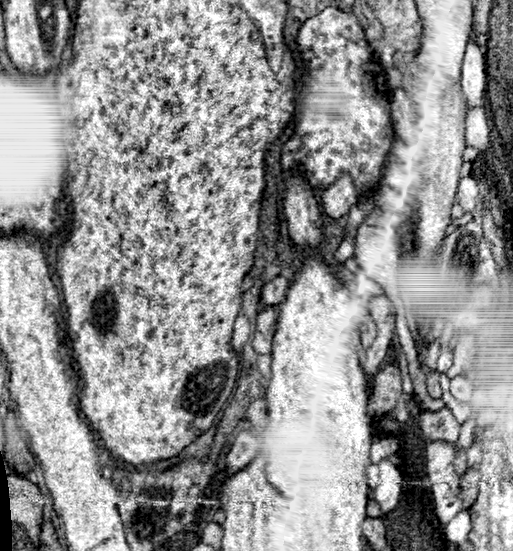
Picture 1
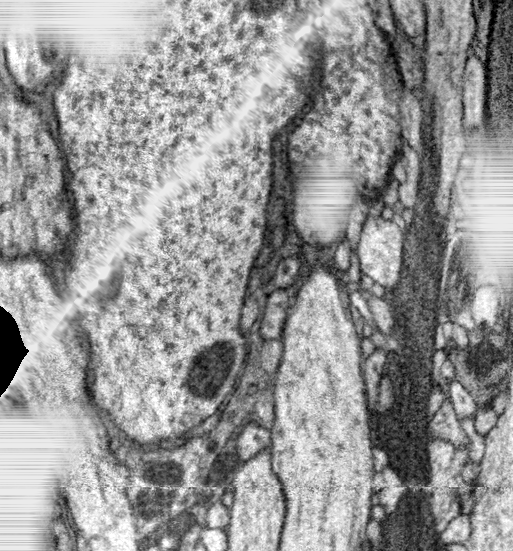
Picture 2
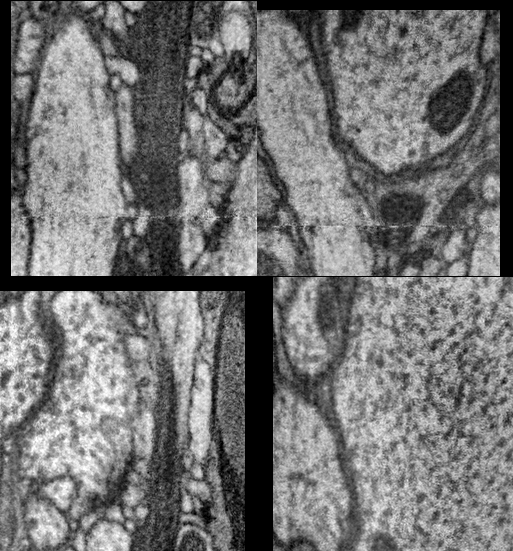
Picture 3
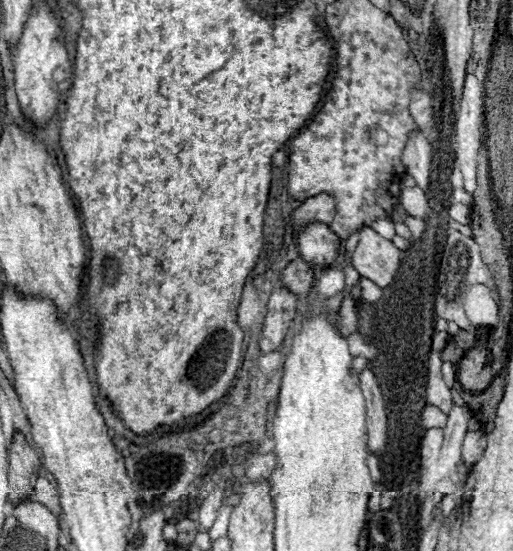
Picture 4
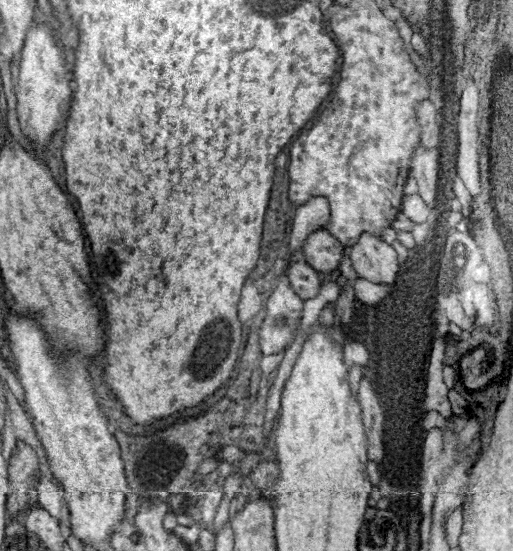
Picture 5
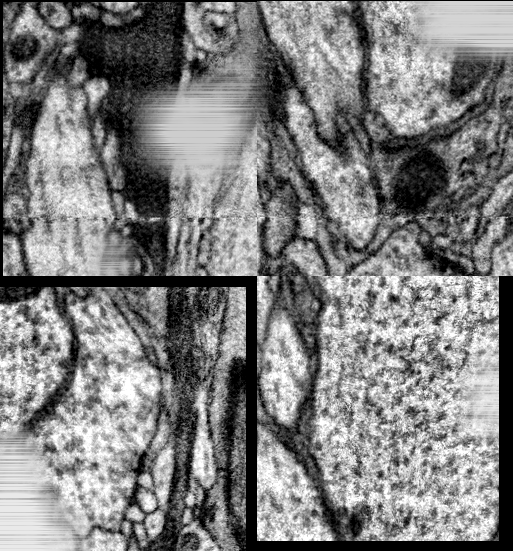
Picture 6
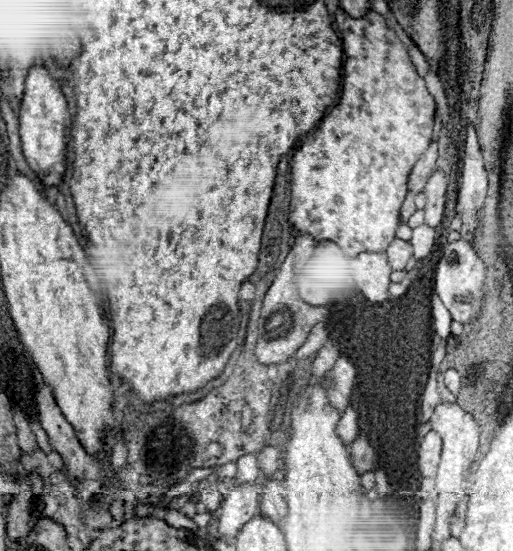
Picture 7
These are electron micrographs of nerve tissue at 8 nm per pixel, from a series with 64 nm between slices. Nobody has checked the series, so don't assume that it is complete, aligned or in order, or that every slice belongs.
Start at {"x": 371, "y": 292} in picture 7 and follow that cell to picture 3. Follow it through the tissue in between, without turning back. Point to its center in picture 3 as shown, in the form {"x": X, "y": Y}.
{"x": 108, "y": 543}

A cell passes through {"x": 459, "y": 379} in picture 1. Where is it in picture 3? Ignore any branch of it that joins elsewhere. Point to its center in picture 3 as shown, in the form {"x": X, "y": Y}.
{"x": 215, "y": 140}

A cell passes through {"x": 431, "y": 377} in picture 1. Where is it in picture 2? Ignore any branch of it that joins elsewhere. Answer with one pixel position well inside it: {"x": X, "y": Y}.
{"x": 436, "y": 398}

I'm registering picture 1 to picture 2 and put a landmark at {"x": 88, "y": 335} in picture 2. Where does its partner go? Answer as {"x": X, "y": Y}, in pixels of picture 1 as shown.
{"x": 82, "y": 350}

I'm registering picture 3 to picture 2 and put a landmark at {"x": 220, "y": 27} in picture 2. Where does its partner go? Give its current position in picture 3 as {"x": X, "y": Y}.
{"x": 497, "y": 299}

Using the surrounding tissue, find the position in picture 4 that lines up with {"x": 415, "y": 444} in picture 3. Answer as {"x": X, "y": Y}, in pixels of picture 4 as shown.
{"x": 142, "y": 167}

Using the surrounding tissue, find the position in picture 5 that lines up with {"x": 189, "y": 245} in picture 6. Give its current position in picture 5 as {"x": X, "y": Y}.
{"x": 443, "y": 519}

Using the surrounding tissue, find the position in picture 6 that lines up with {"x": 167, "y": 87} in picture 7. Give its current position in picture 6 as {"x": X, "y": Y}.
{"x": 409, "y": 352}

